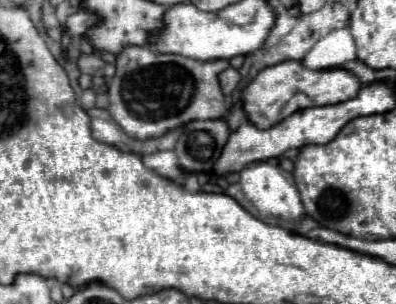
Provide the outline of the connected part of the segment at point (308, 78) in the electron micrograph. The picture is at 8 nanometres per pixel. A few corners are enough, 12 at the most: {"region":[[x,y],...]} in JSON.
{"region":[[299,61],[263,69],[243,111],[269,129],[299,109],[343,103],[361,83]]}

